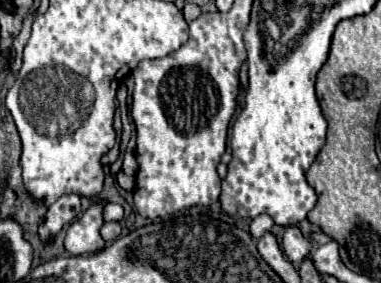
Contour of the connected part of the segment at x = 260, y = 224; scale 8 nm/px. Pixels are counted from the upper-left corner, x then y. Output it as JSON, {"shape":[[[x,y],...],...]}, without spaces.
{"shape":[[[261,214],[261,216],[253,218],[253,222],[251,222],[251,236],[257,240],[257,238],[261,238],[265,232],[271,232],[273,226],[275,226],[275,222],[273,222],[267,214]]]}

